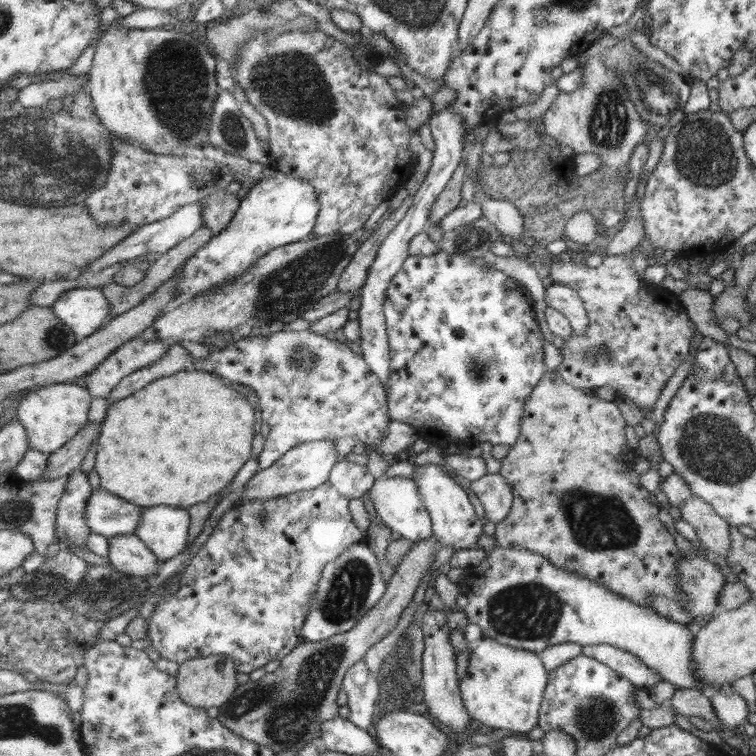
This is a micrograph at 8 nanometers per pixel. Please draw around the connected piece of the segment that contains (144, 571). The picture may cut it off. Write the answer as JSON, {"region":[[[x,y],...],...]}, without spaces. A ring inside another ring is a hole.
{"region":[[[113,536],[110,540],[111,552],[108,558],[118,571],[146,581],[147,578],[157,575],[161,561],[139,536]]]}

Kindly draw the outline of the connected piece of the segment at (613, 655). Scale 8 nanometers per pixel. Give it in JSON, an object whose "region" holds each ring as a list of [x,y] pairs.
{"region":[[[586,644],[582,646],[581,654],[613,669],[635,687],[649,689],[655,682],[662,681],[642,660],[609,644]]]}

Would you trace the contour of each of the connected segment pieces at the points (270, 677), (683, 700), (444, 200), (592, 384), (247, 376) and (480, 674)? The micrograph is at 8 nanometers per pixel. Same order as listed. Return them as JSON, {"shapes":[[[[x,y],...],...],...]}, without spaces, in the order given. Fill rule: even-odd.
{"shapes":[[[[434,535],[429,540],[412,544],[388,581],[384,598],[355,628],[321,642],[304,640],[299,643],[275,671],[263,675],[253,684],[248,680],[239,686],[235,697],[219,708],[217,718],[239,736],[267,748],[291,750],[298,755],[307,744],[313,743],[321,753],[325,749],[321,742],[322,724],[339,717],[337,696],[346,672],[399,624],[401,614],[413,602],[419,584],[430,574],[438,549]]],[[[677,688],[674,690],[668,704],[676,714],[681,716],[698,716],[707,722],[710,722],[719,733],[721,732],[722,724],[716,717],[712,709],[710,700],[703,693],[695,688]]],[[[461,156],[459,160],[459,166],[453,170],[451,176],[449,177],[449,184],[444,188],[444,191],[437,198],[436,203],[433,205],[432,211],[429,213],[429,224],[437,224],[441,222],[445,216],[447,216],[461,200],[461,195],[459,195],[459,190],[461,188],[461,183],[465,178],[465,162],[463,162],[464,157]]],[[[603,255],[602,261],[595,268],[580,264],[570,256],[552,258],[542,269],[545,281],[568,286],[577,293],[587,317],[587,326],[582,334],[571,334],[563,341],[559,348],[561,362],[555,371],[569,386],[580,390],[595,390],[600,386],[609,386],[614,392],[622,394],[626,400],[650,414],[673,370],[687,358],[689,340],[695,330],[695,325],[685,315],[679,300],[675,308],[677,297],[667,294],[667,304],[661,304],[665,308],[651,308],[659,304],[659,292],[641,290],[643,280],[637,276],[630,259],[623,255]]],[[[310,329],[303,331],[279,331],[269,336],[258,336],[252,339],[243,339],[233,343],[232,346],[222,348],[220,351],[211,351],[208,358],[195,359],[194,368],[198,371],[207,371],[221,378],[226,378],[227,381],[237,382],[247,385],[254,390],[260,400],[260,408],[262,420],[270,427],[270,432],[266,436],[266,441],[263,450],[258,457],[260,462],[260,470],[272,467],[282,456],[285,456],[292,448],[295,448],[301,443],[308,443],[317,440],[337,440],[337,438],[345,438],[345,436],[357,437],[360,444],[372,447],[372,450],[377,452],[378,446],[382,443],[384,437],[387,436],[390,425],[390,412],[388,405],[388,392],[380,377],[372,371],[367,360],[359,351],[349,348],[349,344],[345,339],[338,337],[335,340],[329,340],[323,334],[313,332]]],[[[481,637],[469,652],[465,676],[460,680],[461,696],[473,720],[479,720],[491,729],[527,733],[536,726],[546,676],[547,671],[536,653]]]]}

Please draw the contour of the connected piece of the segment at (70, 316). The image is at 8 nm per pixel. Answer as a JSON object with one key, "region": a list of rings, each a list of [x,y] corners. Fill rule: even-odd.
{"region":[[[101,288],[68,290],[51,307],[80,339],[99,331],[112,318],[111,304]]]}

